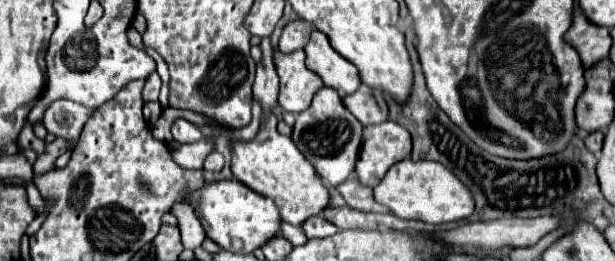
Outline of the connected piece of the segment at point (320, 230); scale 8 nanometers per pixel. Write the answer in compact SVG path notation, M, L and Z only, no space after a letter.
M314 215L312 219L306 219L306 223L302 223L302 229L304 229L308 239L312 239L312 237L328 237L328 235L334 235L338 231L336 225L326 221L322 215Z

